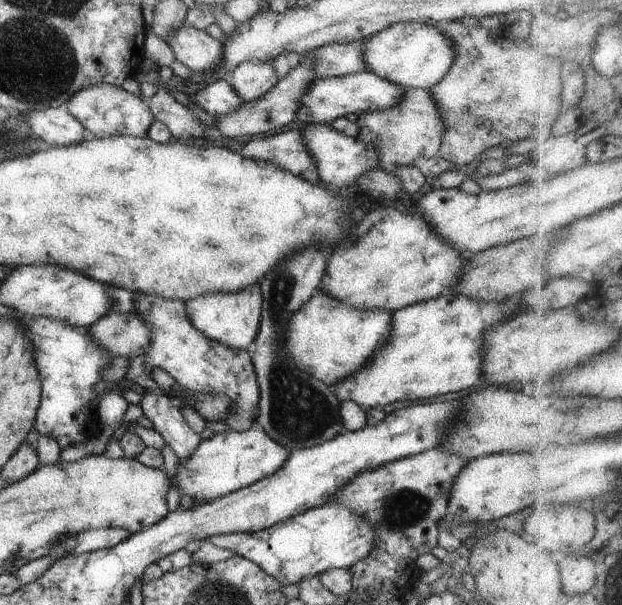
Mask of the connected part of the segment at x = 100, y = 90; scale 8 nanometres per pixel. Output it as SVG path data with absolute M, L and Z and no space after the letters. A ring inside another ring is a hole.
M99 83L77 91L66 103L68 111L96 138L110 136L146 137L155 120L148 104L122 86Z

